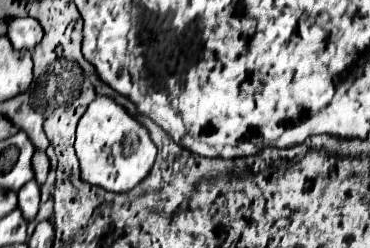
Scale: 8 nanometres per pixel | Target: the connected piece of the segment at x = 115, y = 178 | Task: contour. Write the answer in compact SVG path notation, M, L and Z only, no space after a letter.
M96 97L78 123L76 155L84 181L112 193L124 193L136 187L150 173L156 159L156 145L152 143L148 129L122 105L110 97Z

